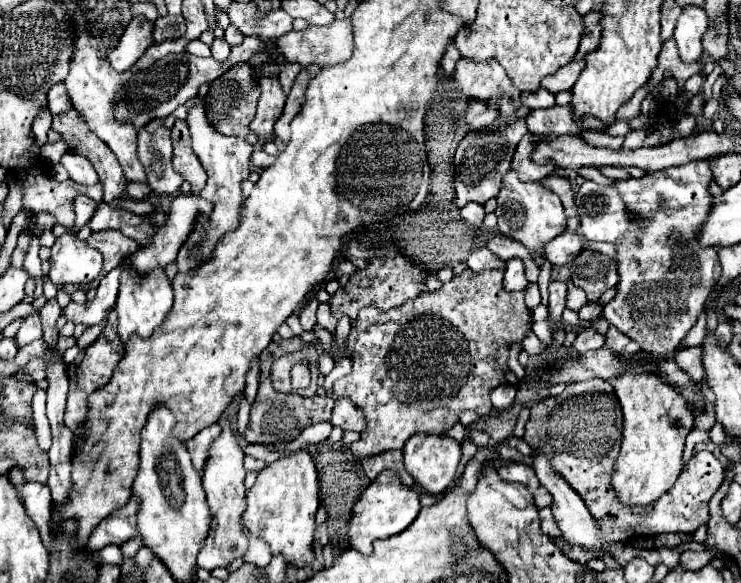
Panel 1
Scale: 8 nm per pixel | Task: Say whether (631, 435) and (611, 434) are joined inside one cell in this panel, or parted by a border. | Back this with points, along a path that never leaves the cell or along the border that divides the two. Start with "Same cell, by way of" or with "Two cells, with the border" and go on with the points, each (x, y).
Two cells, with the border (611, 381), (611, 385), (615, 387), (615, 395), (618, 397), (623, 412), (622, 443), (611, 475), (611, 483), (614, 489)

